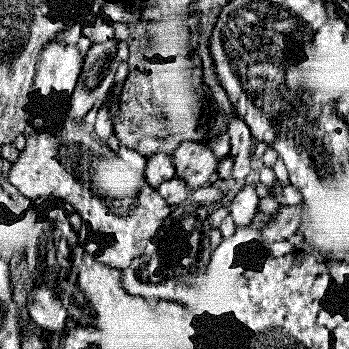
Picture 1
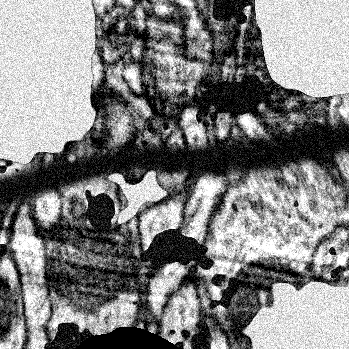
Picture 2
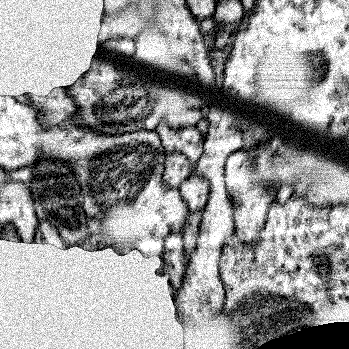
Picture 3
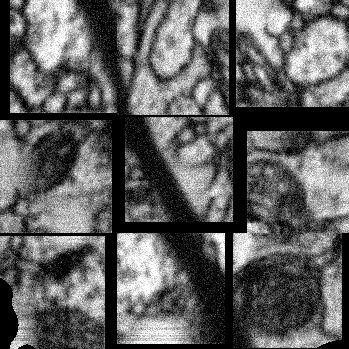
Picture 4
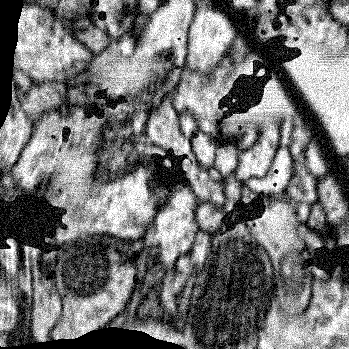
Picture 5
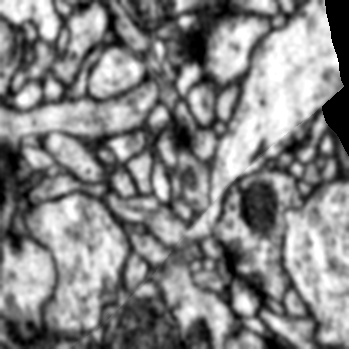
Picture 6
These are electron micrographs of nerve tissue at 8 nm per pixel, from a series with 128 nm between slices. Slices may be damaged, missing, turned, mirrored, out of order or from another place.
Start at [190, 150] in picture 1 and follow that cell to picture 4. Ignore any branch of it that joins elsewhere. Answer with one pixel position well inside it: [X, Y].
[175, 40]

